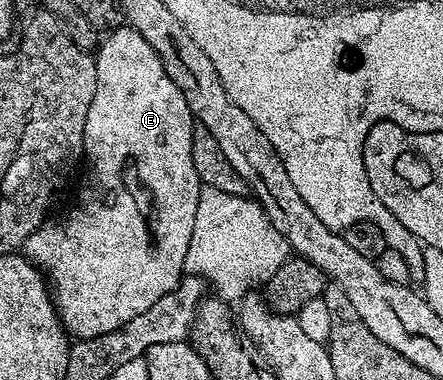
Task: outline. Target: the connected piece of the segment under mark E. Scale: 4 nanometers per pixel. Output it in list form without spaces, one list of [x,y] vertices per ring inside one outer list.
[[[126,24],[115,27],[106,35],[107,38],[99,46],[99,54],[94,55],[95,67],[97,68],[97,92],[93,96],[93,104],[89,104],[89,116],[85,116],[85,136],[83,137],[83,148],[86,161],[91,161],[91,170],[99,182],[91,182],[79,194],[75,207],[64,216],[60,222],[48,220],[43,223],[33,236],[25,240],[22,253],[32,264],[39,267],[49,279],[50,289],[53,291],[55,311],[63,322],[63,328],[72,339],[92,338],[101,336],[105,332],[113,332],[133,316],[141,316],[161,300],[185,277],[187,265],[185,256],[189,252],[189,240],[193,236],[193,220],[197,220],[197,200],[201,183],[197,176],[197,168],[193,168],[193,132],[197,125],[195,117],[191,114],[189,104],[185,104],[185,96],[181,96],[181,88],[169,80],[157,52],[149,48],[145,36],[137,32],[132,26]]]

